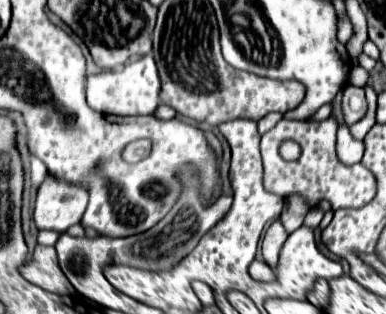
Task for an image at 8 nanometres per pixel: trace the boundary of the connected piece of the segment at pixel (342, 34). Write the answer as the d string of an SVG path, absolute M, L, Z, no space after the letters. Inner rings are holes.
M344 16L338 20L338 40L346 42L350 36L352 36L352 24L350 24L350 18Z

